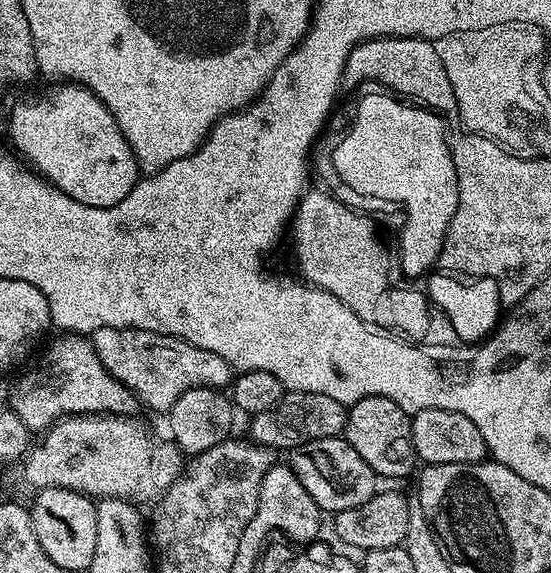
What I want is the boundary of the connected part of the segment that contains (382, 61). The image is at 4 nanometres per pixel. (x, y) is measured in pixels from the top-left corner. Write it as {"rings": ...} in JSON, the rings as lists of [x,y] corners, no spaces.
{"rings":[[[409,35],[399,38],[381,38],[364,40],[346,58],[343,87],[348,89],[363,77],[373,77],[380,83],[381,89],[395,94],[408,102],[415,102],[437,114],[449,114],[456,111],[454,90],[450,86],[450,78],[446,78],[446,70],[442,66],[442,58],[438,58],[438,50],[434,50],[432,41],[413,38]]]}

